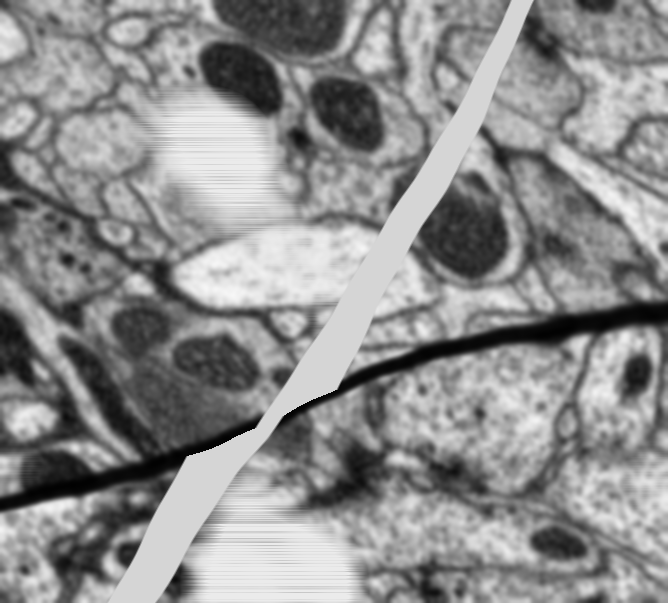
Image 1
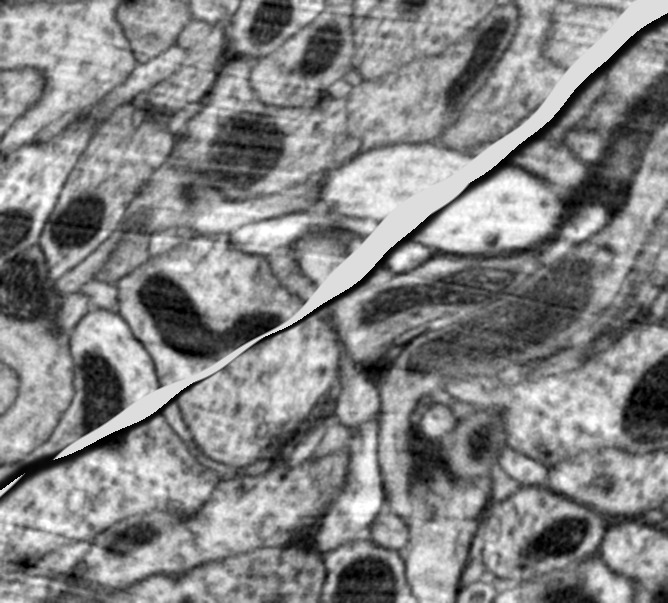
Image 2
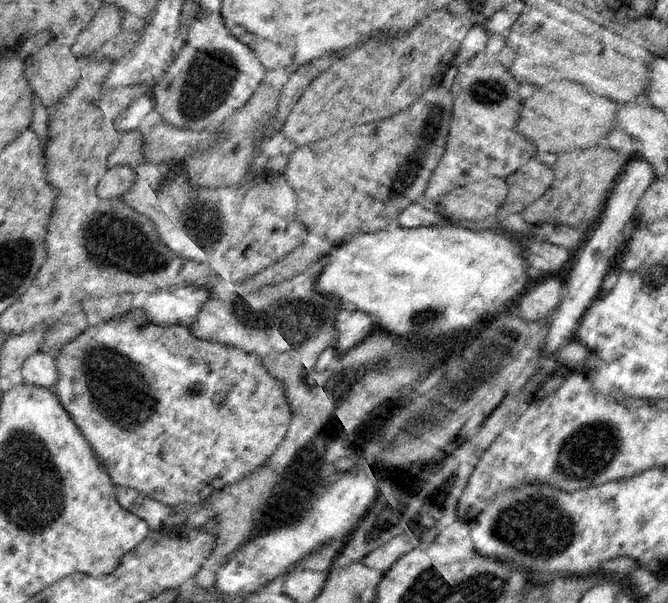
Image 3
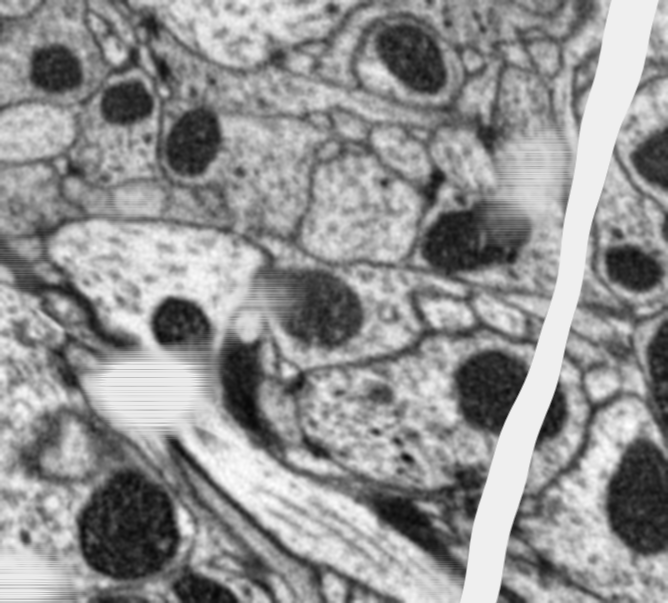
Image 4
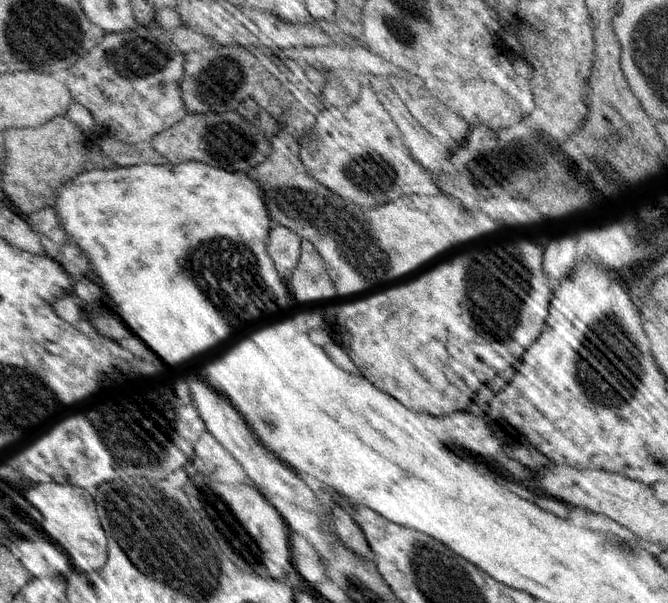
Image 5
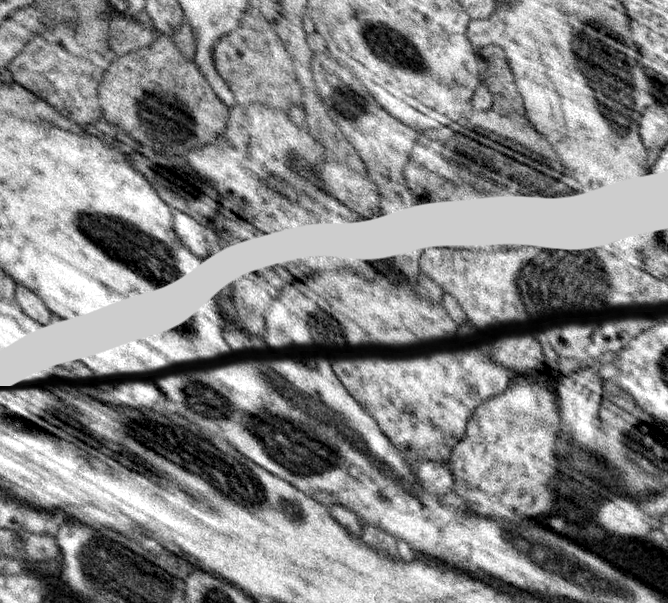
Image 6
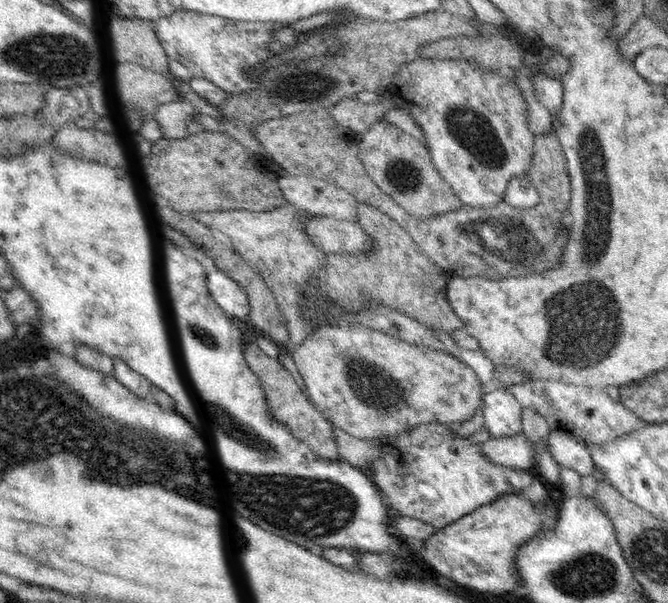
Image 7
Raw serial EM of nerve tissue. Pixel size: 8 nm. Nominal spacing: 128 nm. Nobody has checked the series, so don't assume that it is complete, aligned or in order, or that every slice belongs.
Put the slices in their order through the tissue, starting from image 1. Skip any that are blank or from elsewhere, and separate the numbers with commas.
1, 2, 3, 4, 5, 6, 7

